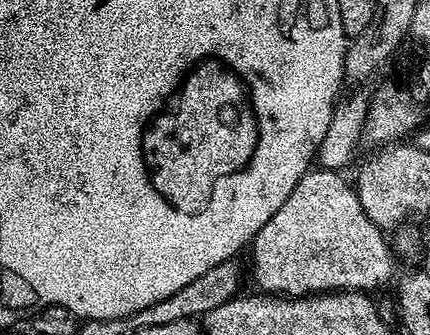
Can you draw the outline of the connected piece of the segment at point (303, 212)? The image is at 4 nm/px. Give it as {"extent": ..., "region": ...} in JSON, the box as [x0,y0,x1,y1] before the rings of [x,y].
{"extent":[254,166,395,298],"region":[[[321,166],[303,174],[292,194],[288,194],[284,206],[280,206],[280,210],[276,210],[254,236],[254,280],[263,293],[293,298],[339,290],[371,290],[393,278],[395,253],[392,248],[390,253],[382,237],[385,236],[383,229],[374,224],[364,206],[360,206],[355,185],[351,181],[349,184],[342,175],[341,171]]]}

